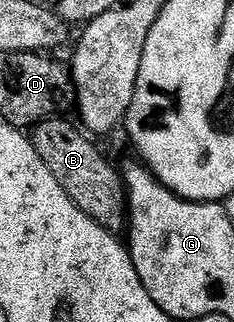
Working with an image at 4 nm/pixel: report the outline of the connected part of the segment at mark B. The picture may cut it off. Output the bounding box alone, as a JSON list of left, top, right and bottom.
[31,117,128,235]

